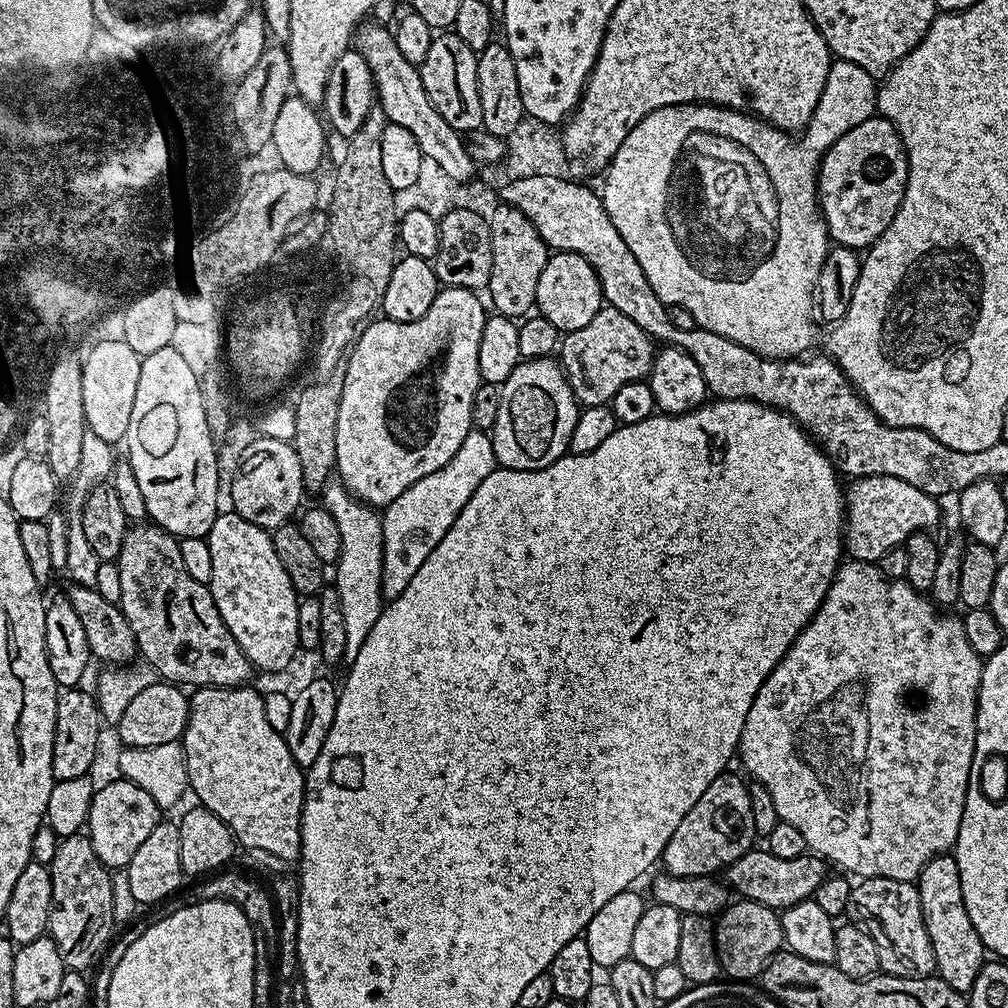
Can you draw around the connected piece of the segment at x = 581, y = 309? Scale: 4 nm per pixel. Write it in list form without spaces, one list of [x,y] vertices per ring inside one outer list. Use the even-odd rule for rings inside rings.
[[[553,251],[548,257],[546,266],[542,266],[542,278],[538,278],[535,311],[544,316],[561,334],[574,330],[582,330],[598,314],[605,303],[604,292],[600,289],[598,274],[594,274],[594,266],[582,258],[582,254]]]

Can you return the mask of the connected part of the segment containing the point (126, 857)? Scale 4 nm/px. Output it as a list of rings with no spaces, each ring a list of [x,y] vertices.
[[[121,778],[110,786],[96,790],[90,802],[90,814],[86,825],[86,835],[94,846],[94,854],[109,870],[127,869],[130,858],[134,858],[138,846],[150,835],[150,830],[158,826],[162,819],[162,810],[142,790],[142,786],[134,786],[134,782]]]

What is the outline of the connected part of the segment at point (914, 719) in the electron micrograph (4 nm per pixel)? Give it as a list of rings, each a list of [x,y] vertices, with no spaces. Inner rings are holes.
[[[849,559],[837,568],[836,577],[822,606],[818,606],[814,618],[800,631],[782,662],[778,662],[766,682],[762,682],[750,706],[750,714],[746,714],[738,760],[744,763],[745,770],[752,775],[751,779],[755,783],[770,790],[770,798],[774,798],[780,818],[801,832],[809,849],[829,865],[837,864],[840,867],[837,869],[853,877],[881,876],[915,881],[926,862],[935,856],[945,855],[958,838],[976,741],[976,699],[980,689],[982,657],[976,653],[974,646],[970,646],[963,619],[959,615],[948,615],[952,614],[945,614],[927,595],[917,592],[911,584],[904,580],[887,580],[876,564]]]

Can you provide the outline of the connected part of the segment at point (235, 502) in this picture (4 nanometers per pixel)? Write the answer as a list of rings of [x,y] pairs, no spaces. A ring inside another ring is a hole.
[[[257,435],[244,448],[240,456],[240,465],[232,476],[232,504],[231,511],[238,513],[246,522],[254,522],[254,526],[265,530],[281,528],[289,523],[296,512],[296,500],[305,499],[304,483],[302,482],[302,462],[298,462],[296,448],[291,442]]]

